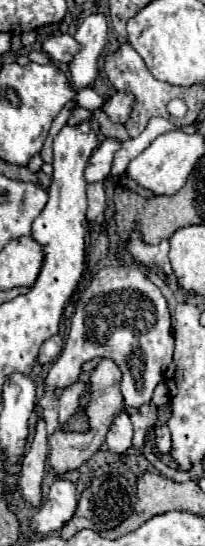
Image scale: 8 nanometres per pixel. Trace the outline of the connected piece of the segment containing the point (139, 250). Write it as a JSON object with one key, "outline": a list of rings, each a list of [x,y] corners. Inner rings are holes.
{"outline":[[[133,232],[131,238],[129,238],[129,242],[127,242],[127,250],[129,250],[129,254],[133,256],[135,262],[145,264],[145,266],[157,266],[167,276],[173,274],[169,258],[167,258],[167,252],[169,252],[169,242],[167,240],[151,246],[151,244],[145,244],[141,240],[139,232]]]}

